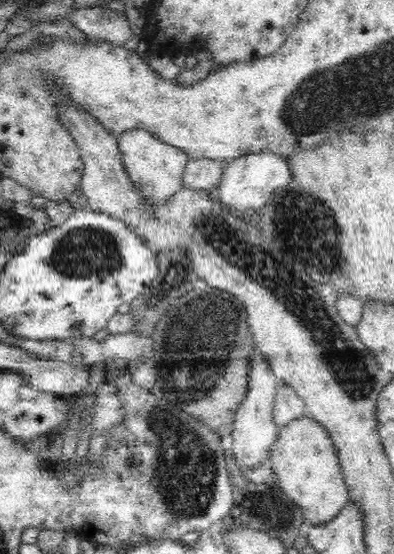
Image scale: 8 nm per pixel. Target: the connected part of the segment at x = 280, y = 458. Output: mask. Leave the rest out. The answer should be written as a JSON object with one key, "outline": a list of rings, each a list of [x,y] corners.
{"outline":[[[304,415],[281,427],[269,457],[274,481],[302,508],[309,523],[321,525],[332,520],[350,501],[337,449],[327,429],[315,419]]]}

